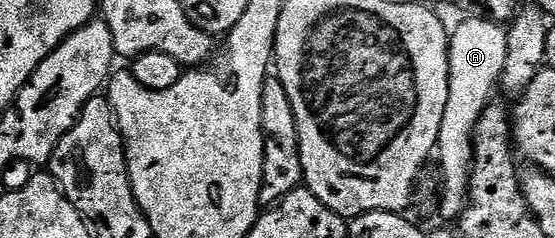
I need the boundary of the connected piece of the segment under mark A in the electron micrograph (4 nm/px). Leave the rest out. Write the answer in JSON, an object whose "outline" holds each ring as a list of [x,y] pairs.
{"outline":[[[483,17],[464,20],[458,28],[453,28],[450,37],[448,105],[444,105],[444,121],[440,121],[436,148],[436,157],[442,161],[442,175],[446,178],[438,211],[446,219],[457,220],[468,202],[470,172],[474,162],[474,128],[495,98],[494,90],[499,90],[508,53],[506,33],[505,26]]]}

